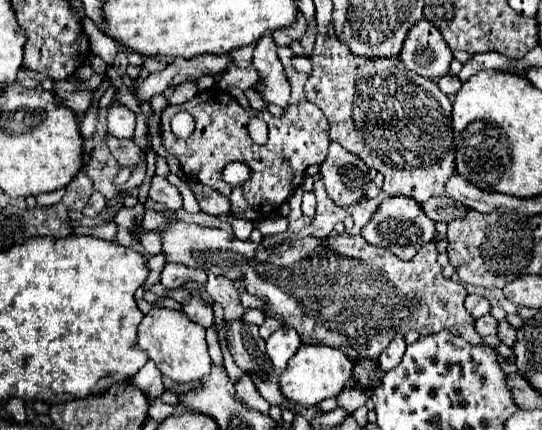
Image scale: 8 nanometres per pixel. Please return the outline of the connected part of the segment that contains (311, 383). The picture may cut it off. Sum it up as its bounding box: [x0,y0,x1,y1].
[279,344,353,406]

